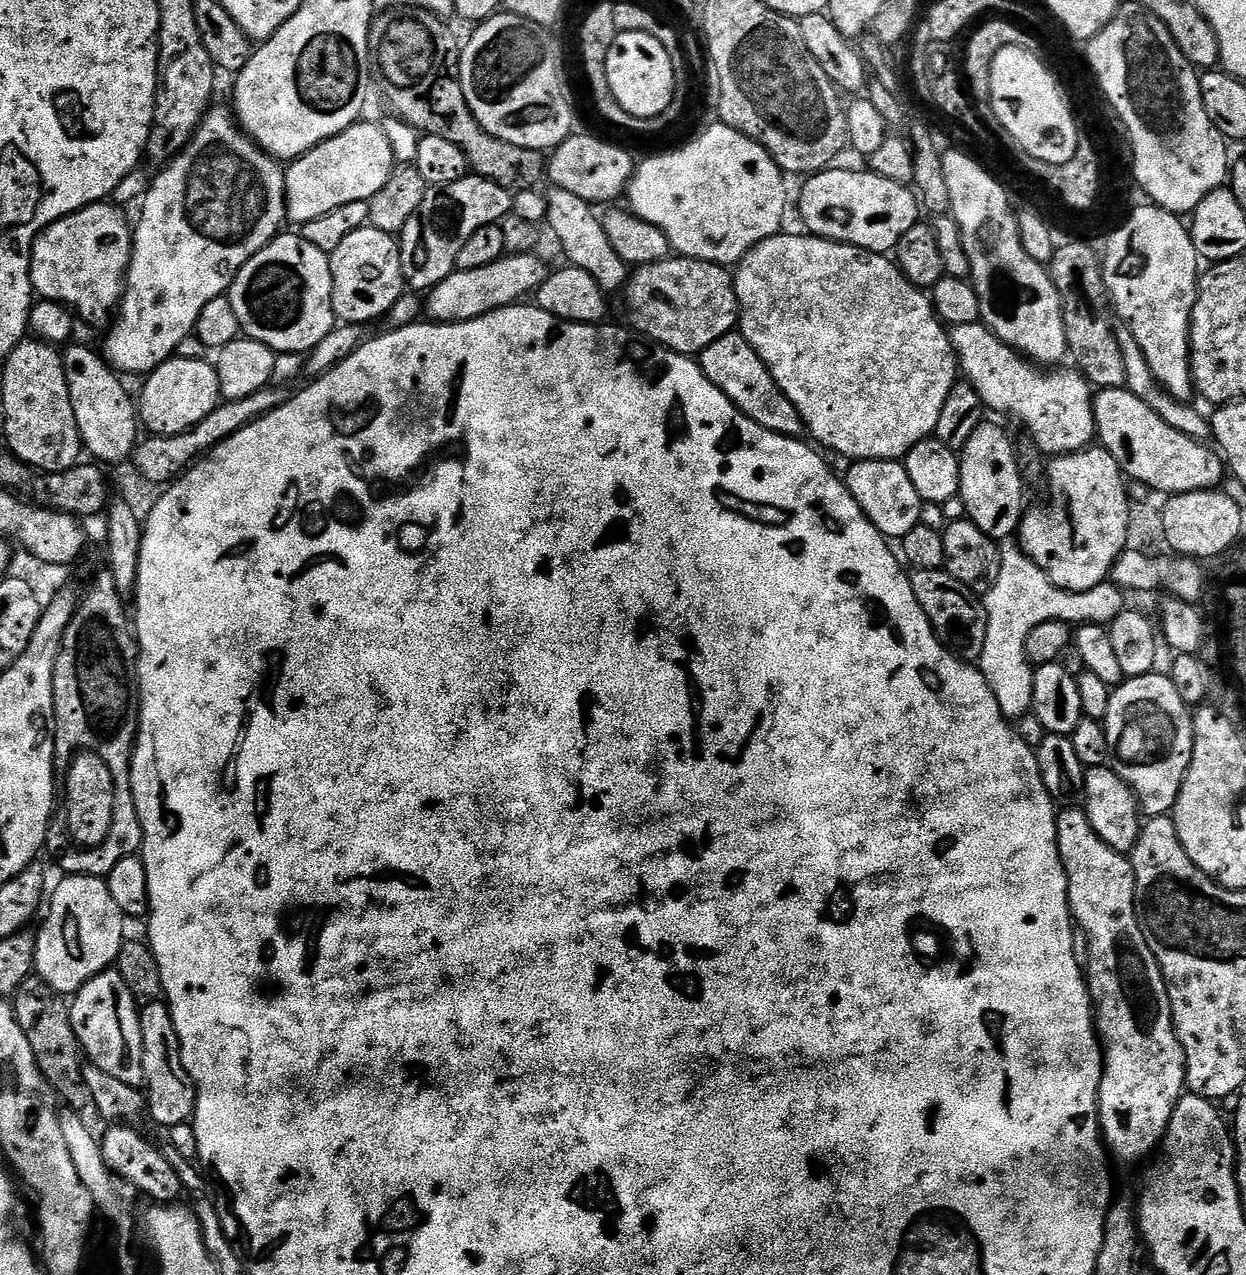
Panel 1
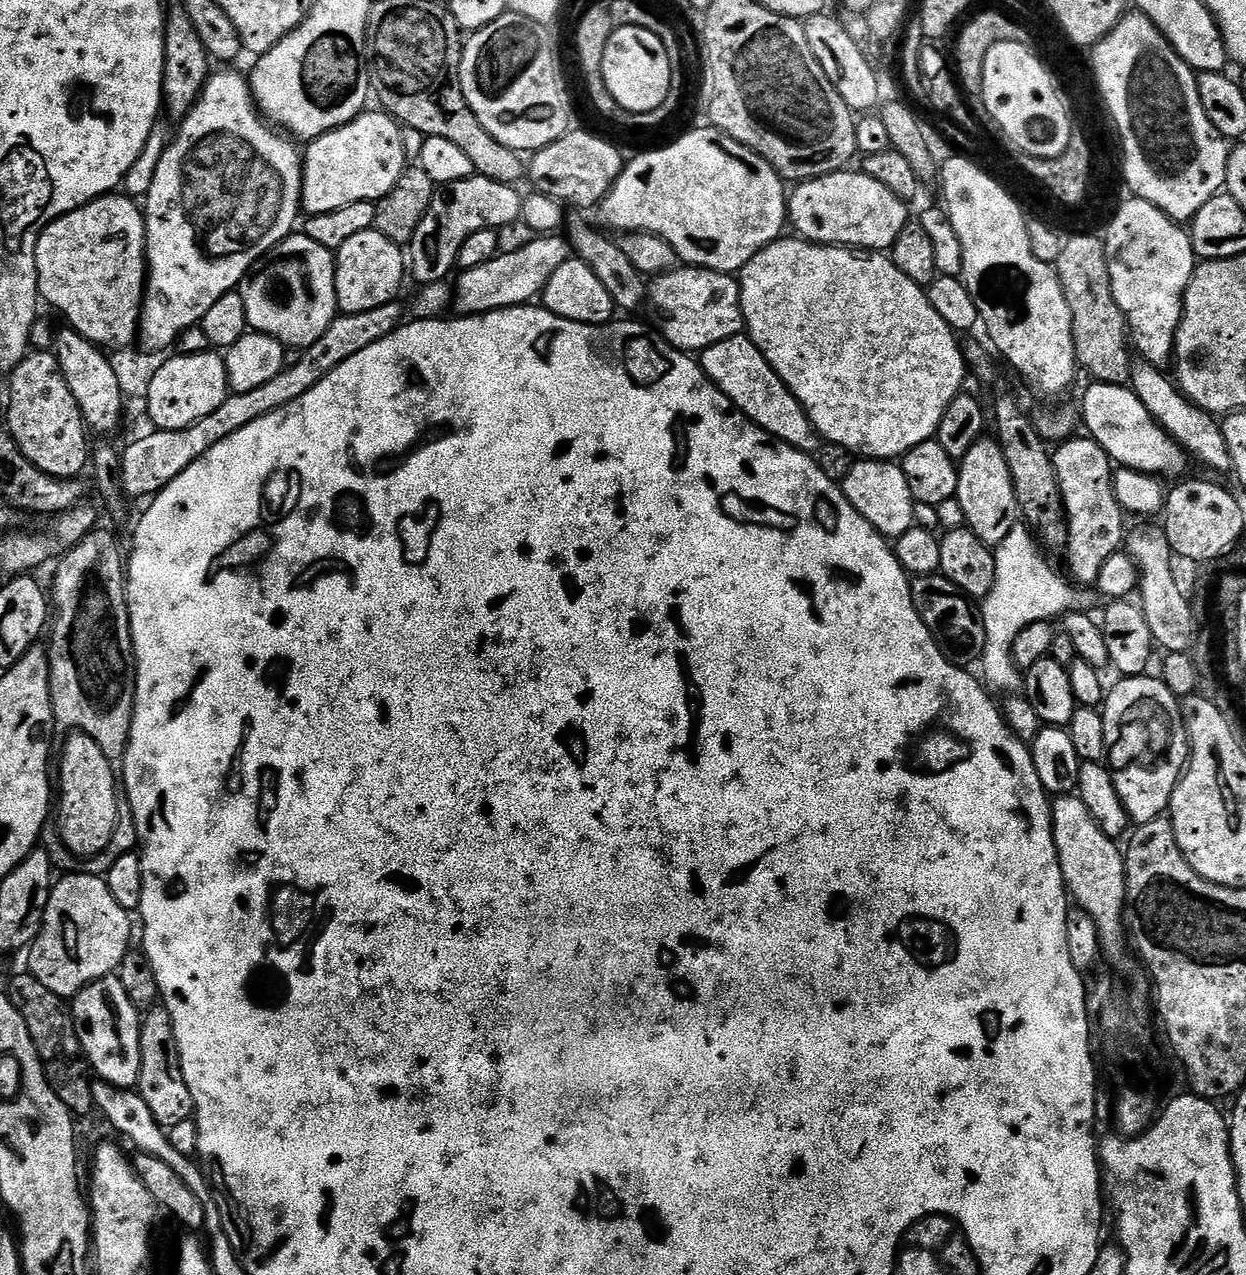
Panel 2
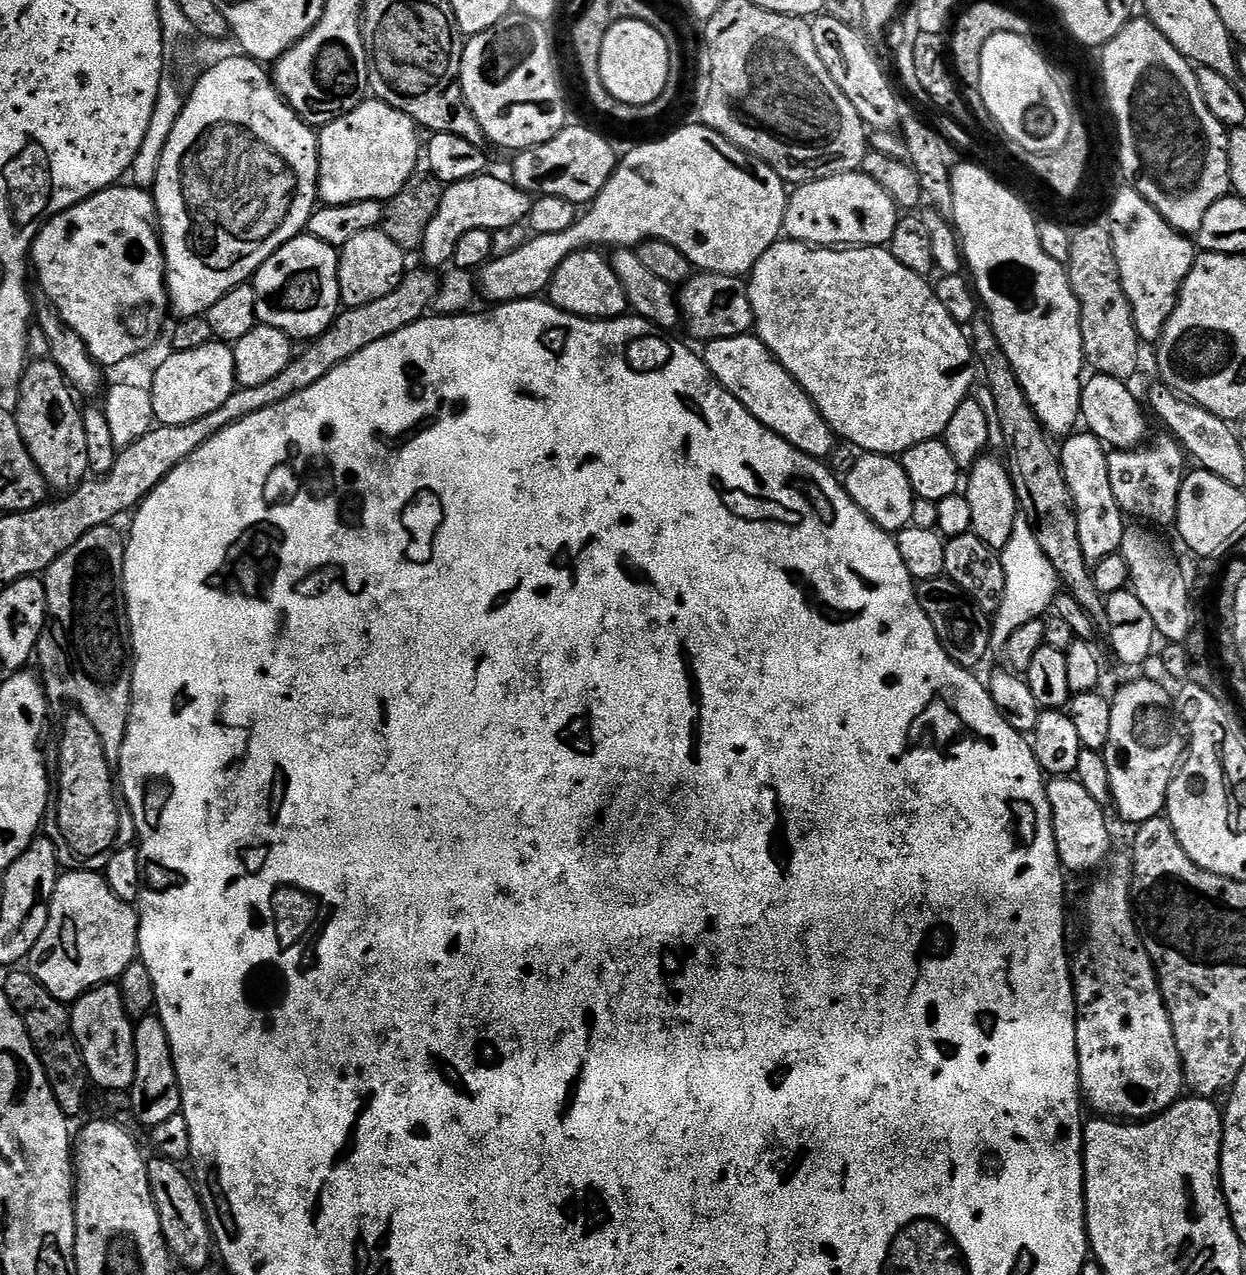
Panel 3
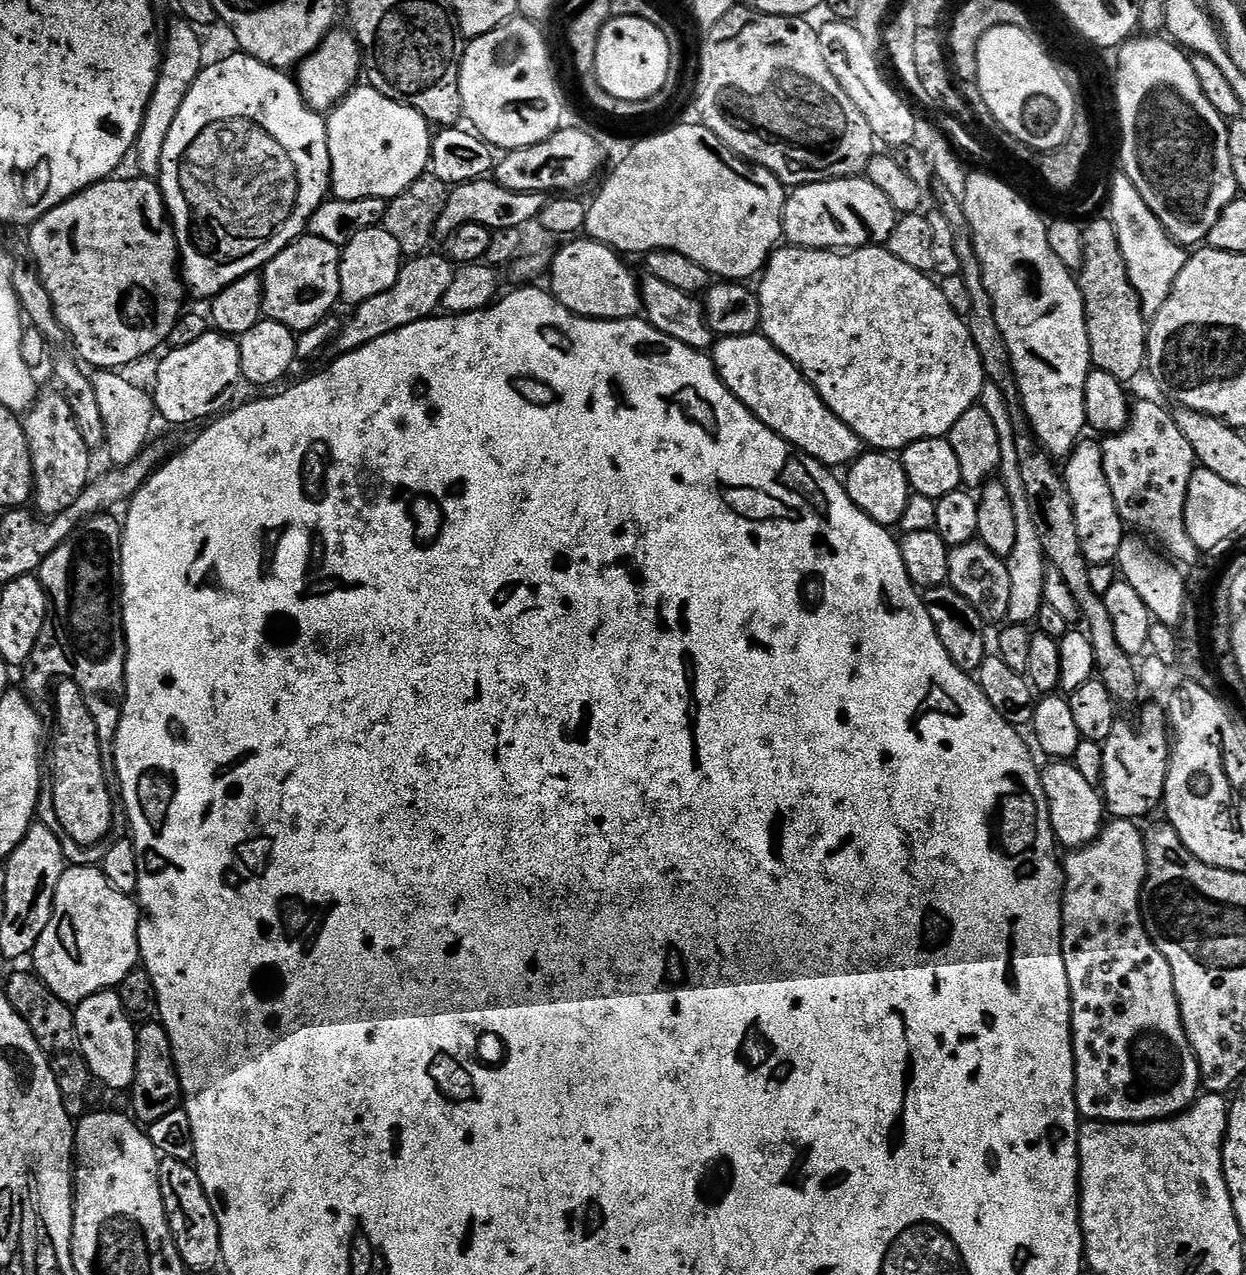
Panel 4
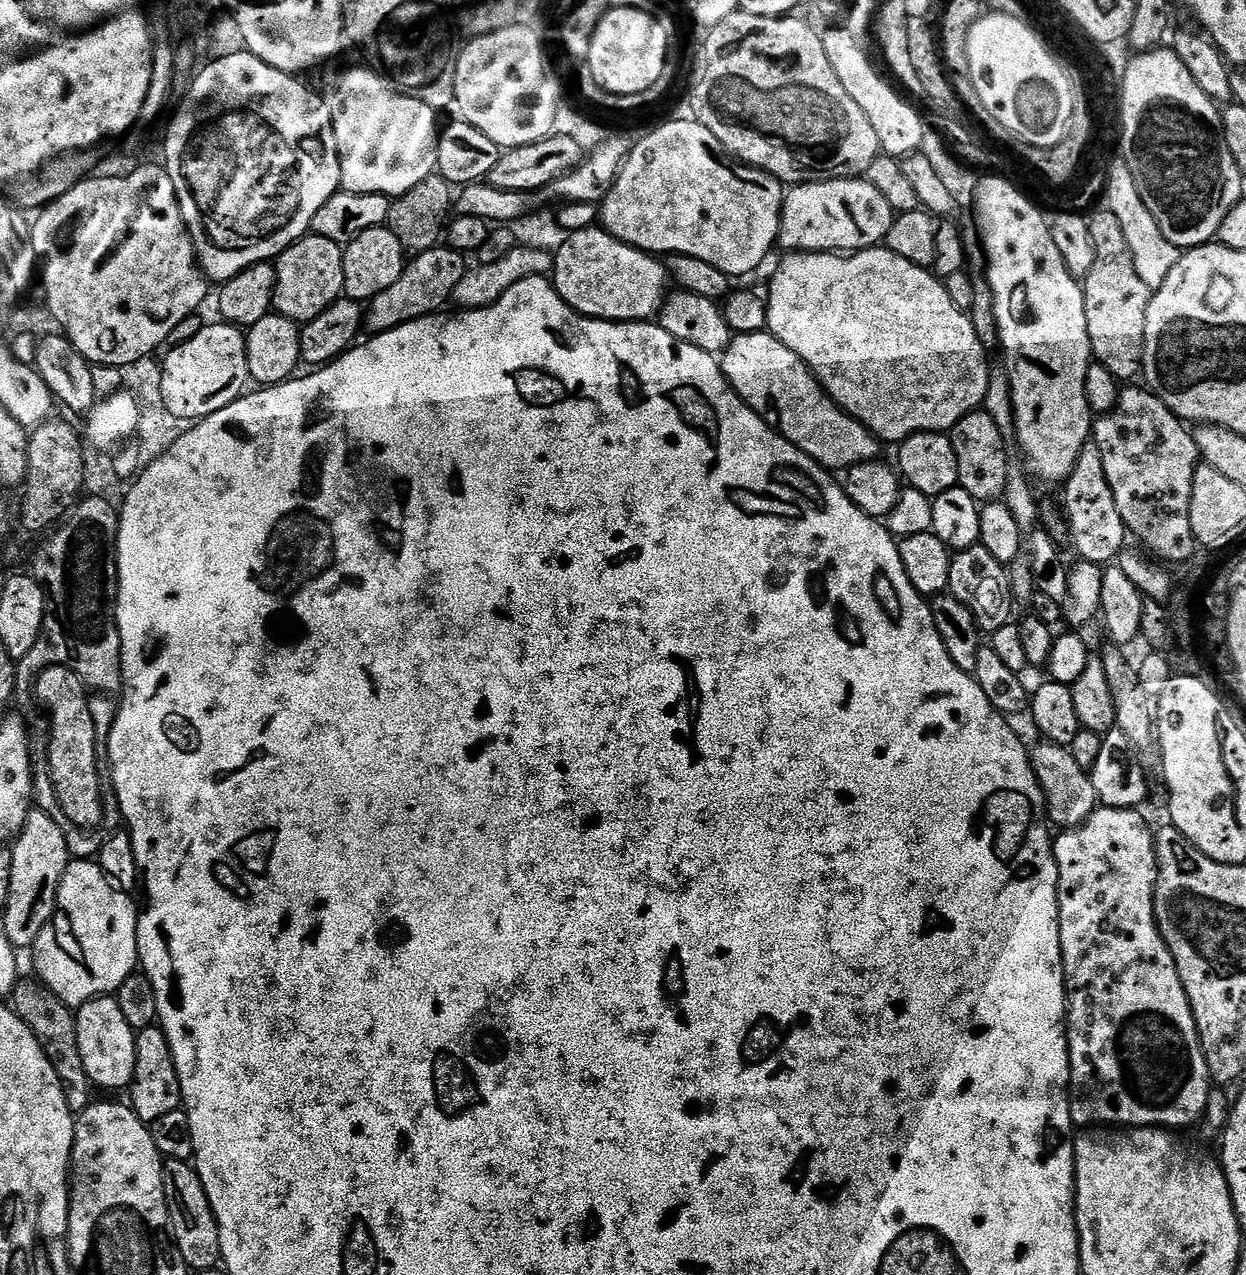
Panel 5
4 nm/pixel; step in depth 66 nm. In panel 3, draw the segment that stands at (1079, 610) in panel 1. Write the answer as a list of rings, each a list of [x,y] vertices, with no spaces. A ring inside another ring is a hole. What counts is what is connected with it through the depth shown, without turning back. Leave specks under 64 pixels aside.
[[[1023,513],[1016,516],[1010,540],[1001,549],[999,558],[1006,573],[1006,588],[991,621],[991,649],[996,652],[1003,651],[1010,635],[1019,627],[1041,619],[1053,607],[1060,590],[1059,576],[1038,545],[1029,519]]]

